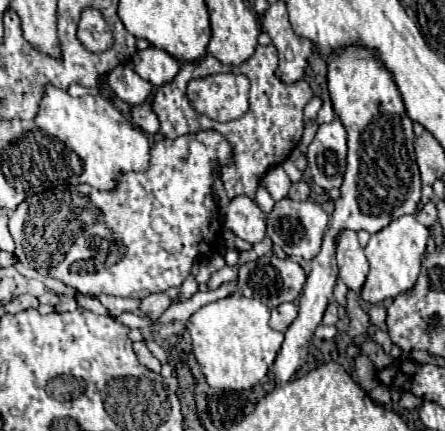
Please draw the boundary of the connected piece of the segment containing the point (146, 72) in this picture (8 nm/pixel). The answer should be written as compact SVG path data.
M148 47L144 51L136 51L136 55L130 59L132 69L146 81L150 81L154 87L162 87L164 83L172 81L174 75L180 69L180 63L166 51Z

